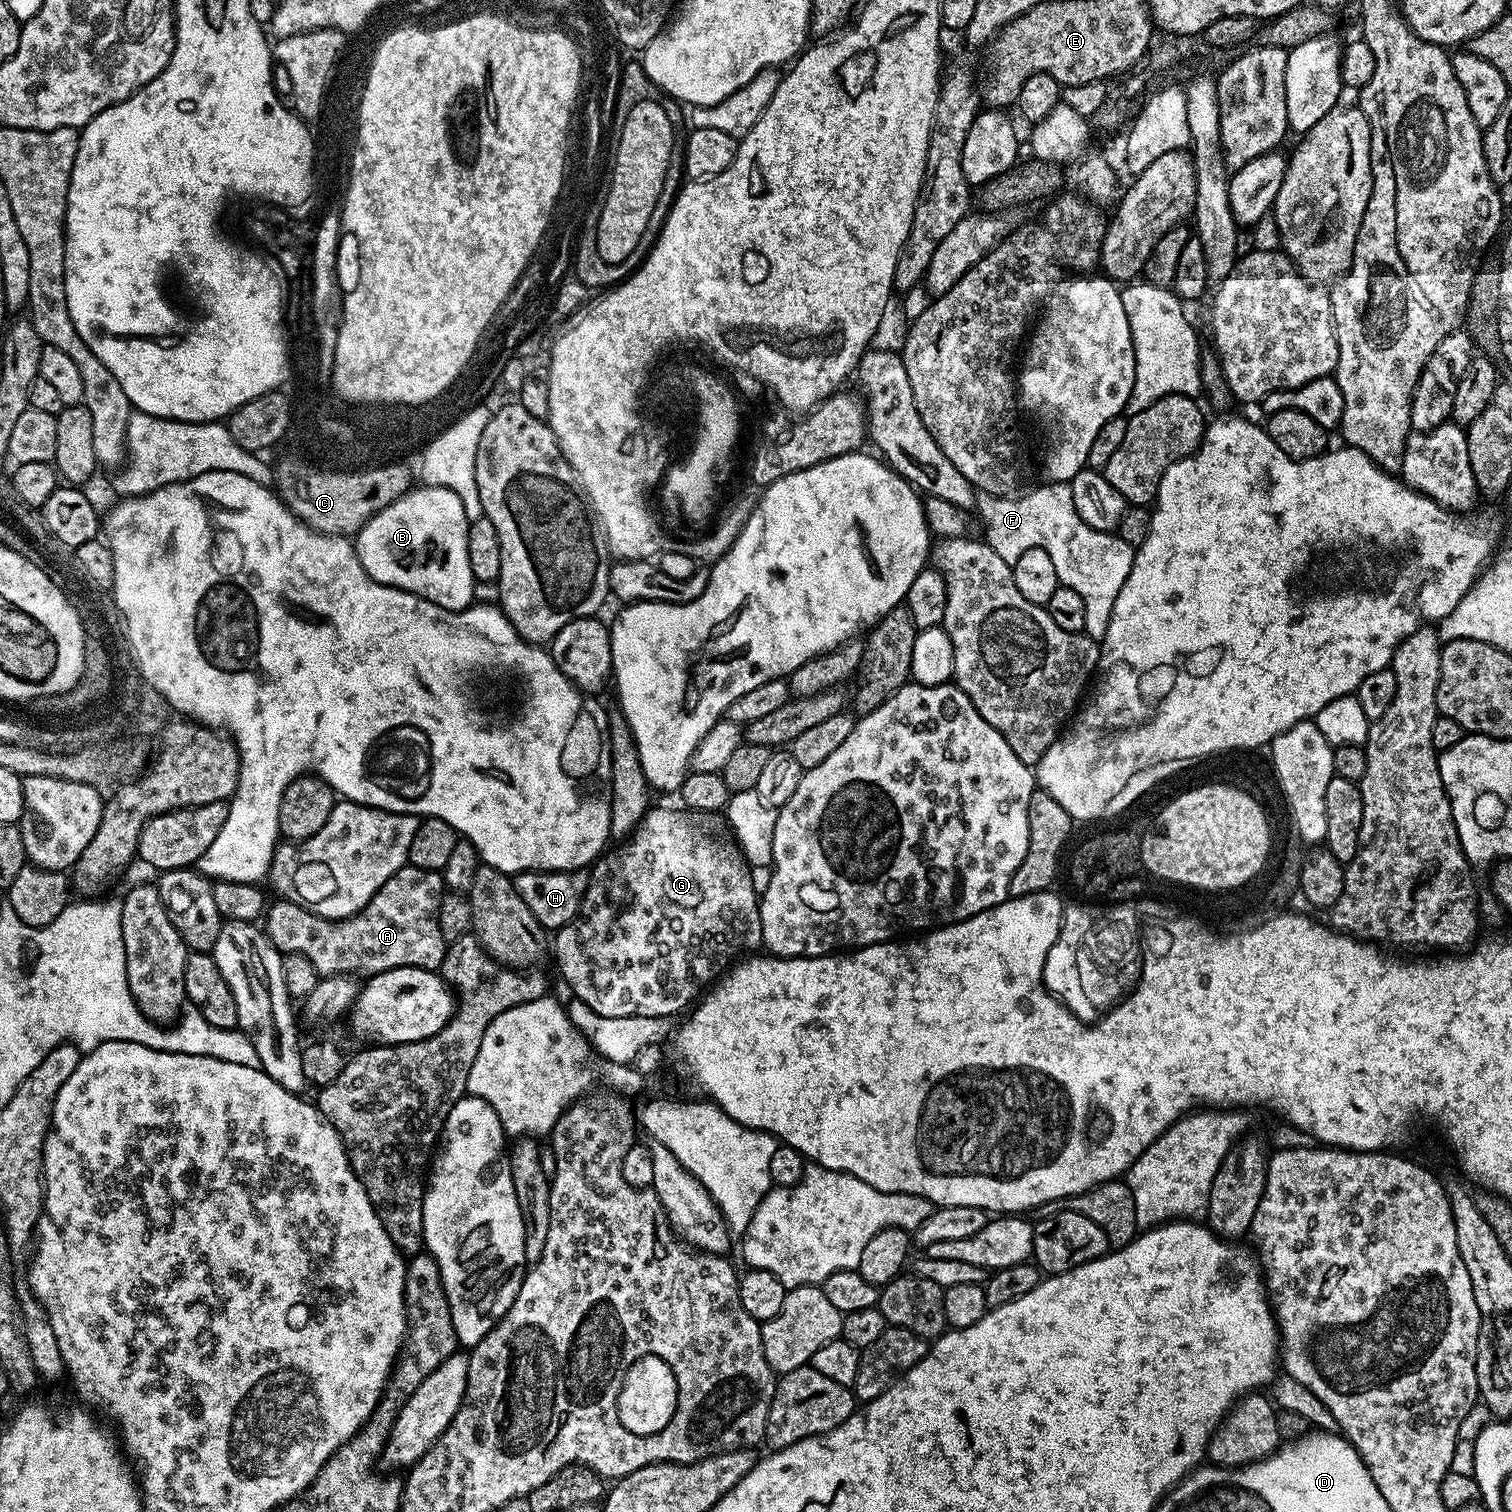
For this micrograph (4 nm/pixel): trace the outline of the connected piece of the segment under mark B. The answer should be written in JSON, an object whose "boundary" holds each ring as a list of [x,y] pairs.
{"boundary":[[[413,486],[361,526],[354,537],[356,553],[370,578],[460,612],[474,600],[470,557],[466,554],[469,523],[454,490]]]}

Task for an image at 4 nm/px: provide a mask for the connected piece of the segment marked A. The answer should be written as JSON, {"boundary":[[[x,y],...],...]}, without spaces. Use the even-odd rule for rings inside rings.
{"boundary":[[[405,866],[397,870],[390,878],[386,878],[386,882],[380,887],[378,894],[374,894],[374,898],[370,898],[367,906],[350,918],[346,918],[345,920],[327,920],[318,914],[308,911],[308,909],[303,908],[300,904],[295,904],[283,898],[276,898],[273,899],[273,904],[271,901],[271,903],[267,905],[266,915],[262,920],[262,927],[264,933],[268,936],[268,941],[271,942],[280,953],[293,952],[294,954],[302,954],[306,958],[310,958],[310,962],[314,962],[314,970],[321,977],[351,976],[355,974],[357,977],[367,978],[369,976],[376,976],[379,972],[394,970],[395,968],[427,968],[429,970],[436,970],[439,969],[440,963],[444,961],[446,951],[446,942],[442,938],[442,930],[438,930],[438,910],[440,909],[440,903],[444,895],[446,895],[446,887],[444,877],[440,872],[431,872],[430,870]]]}

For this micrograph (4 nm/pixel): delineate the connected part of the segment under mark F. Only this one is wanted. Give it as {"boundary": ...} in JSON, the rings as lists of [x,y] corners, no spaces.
{"boundary":[[[1044,482],[1041,488],[1025,496],[1016,495],[991,496],[989,492],[977,495],[975,511],[980,512],[988,527],[986,543],[1007,564],[1018,562],[1031,548],[1046,550],[1054,561],[1054,570],[1058,570],[1061,585],[1073,588],[1086,602],[1084,632],[1092,640],[1103,640],[1114,610],[1114,598],[1118,598],[1118,590],[1122,590],[1122,582],[1130,574],[1136,549],[1122,542],[1119,534],[1094,530],[1082,522],[1078,510],[1074,510],[1071,483]]]}

